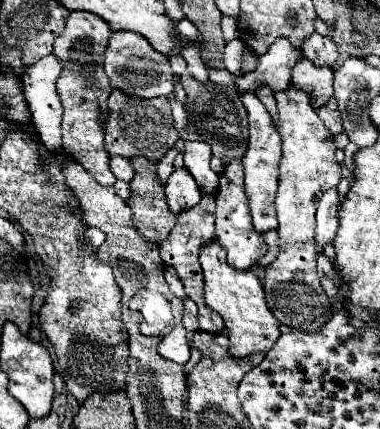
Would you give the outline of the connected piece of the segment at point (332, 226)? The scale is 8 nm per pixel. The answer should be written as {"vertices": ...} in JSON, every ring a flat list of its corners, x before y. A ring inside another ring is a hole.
{"vertices":[[330,188,322,196,322,200,318,204,318,212,316,212,316,244,318,244,318,248,334,242,334,236,338,230,338,210,340,210,338,190]]}

